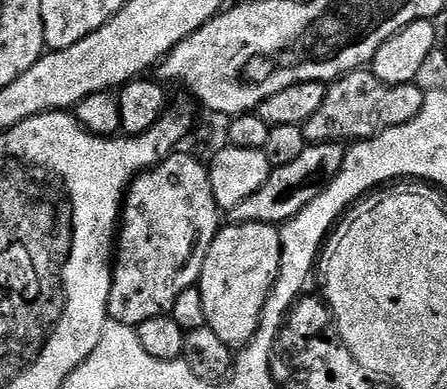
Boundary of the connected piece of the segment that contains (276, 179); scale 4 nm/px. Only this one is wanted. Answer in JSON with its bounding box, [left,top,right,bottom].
[229,141,337,227]

